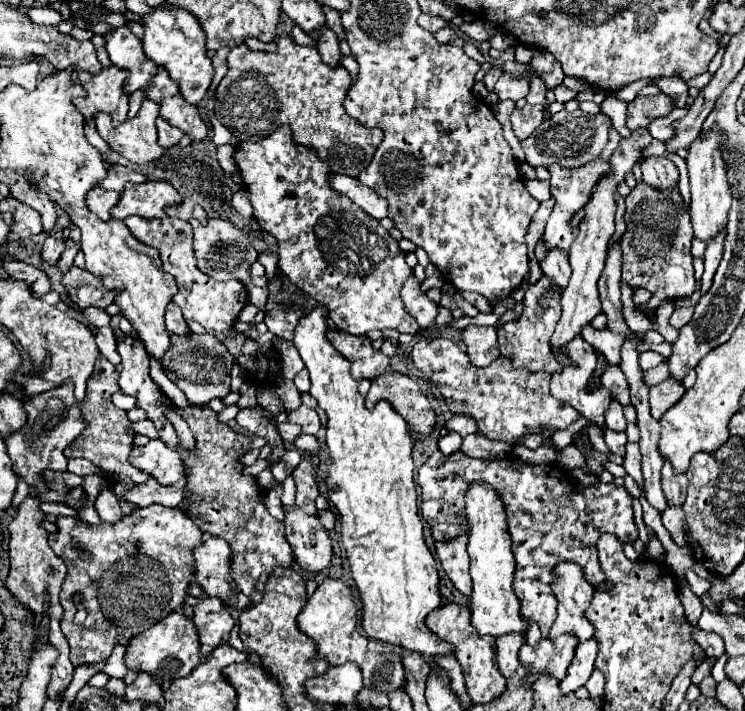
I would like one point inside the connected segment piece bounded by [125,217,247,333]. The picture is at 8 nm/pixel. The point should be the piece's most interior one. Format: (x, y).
(216, 306)

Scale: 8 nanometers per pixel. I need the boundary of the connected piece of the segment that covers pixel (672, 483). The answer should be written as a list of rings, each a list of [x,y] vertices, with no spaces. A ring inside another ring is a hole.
[[[663,465],[661,485],[663,485],[667,505],[681,507],[685,501],[685,495],[687,495],[687,477],[685,475],[675,477],[675,473],[671,473],[671,465]]]

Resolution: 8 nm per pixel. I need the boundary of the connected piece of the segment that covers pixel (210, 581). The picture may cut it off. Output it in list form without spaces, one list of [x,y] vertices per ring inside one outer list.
[[[209,537],[199,547],[193,549],[195,557],[195,573],[193,581],[203,589],[203,593],[211,597],[219,597],[223,605],[233,609],[247,609],[251,605],[251,599],[239,589],[231,589],[231,583],[227,581],[229,569],[229,545],[219,537]]]

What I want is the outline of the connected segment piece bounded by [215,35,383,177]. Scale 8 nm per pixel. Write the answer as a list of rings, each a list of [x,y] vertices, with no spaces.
[[[289,35],[279,37],[279,49],[277,49],[277,53],[253,53],[251,49],[249,49],[249,51],[243,51],[243,49],[245,49],[245,45],[237,45],[237,47],[231,49],[231,53],[229,53],[229,57],[227,57],[227,67],[229,67],[229,69],[227,69],[227,75],[221,79],[221,83],[219,83],[219,87],[217,87],[217,93],[215,93],[215,117],[217,117],[217,119],[219,119],[219,121],[221,121],[221,123],[239,139],[239,141],[247,141],[249,137],[259,135],[259,131],[275,131],[275,129],[281,127],[281,125],[289,125],[289,127],[293,129],[295,141],[297,141],[297,143],[303,143],[303,145],[315,147],[319,159],[323,159],[323,161],[331,167],[331,173],[343,173],[343,175],[349,175],[349,177],[357,177],[357,175],[371,163],[373,153],[377,151],[379,143],[383,141],[383,131],[381,131],[379,127],[375,127],[375,129],[361,127],[353,117],[349,117],[349,115],[345,113],[345,109],[343,109],[341,103],[343,103],[343,99],[345,99],[347,91],[349,91],[349,85],[351,85],[351,75],[347,73],[347,69],[341,67],[341,65],[339,65],[337,69],[331,69],[329,65],[325,65],[325,63],[321,61],[317,49],[295,45],[295,43],[291,41]]]

